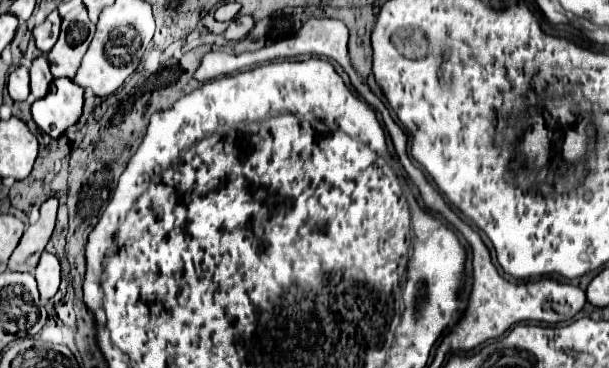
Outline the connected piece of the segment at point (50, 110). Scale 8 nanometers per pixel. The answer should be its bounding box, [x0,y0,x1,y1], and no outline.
[31,79,83,139]

